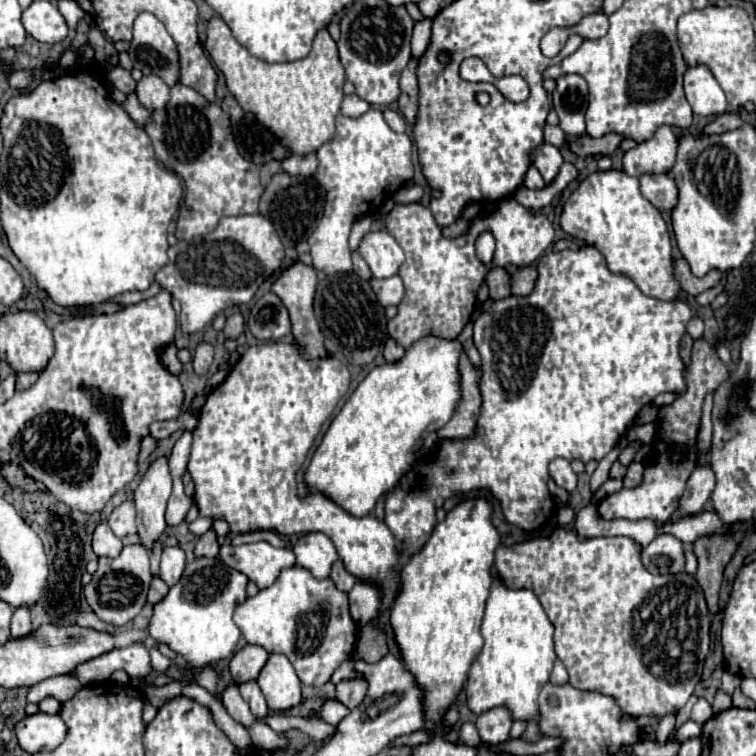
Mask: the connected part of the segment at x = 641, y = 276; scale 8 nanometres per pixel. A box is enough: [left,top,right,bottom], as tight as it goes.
[560,169,680,301]

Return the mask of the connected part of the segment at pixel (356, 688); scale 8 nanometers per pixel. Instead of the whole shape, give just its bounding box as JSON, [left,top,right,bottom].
[336,677,368,709]

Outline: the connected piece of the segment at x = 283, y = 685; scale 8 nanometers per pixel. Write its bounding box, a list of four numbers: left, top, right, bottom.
[256,653,302,711]

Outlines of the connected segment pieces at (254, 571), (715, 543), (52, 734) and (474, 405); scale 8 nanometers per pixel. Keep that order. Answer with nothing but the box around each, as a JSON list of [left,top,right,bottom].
[[220,541,296,589],[692,535,738,615],[14,713,66,753],[438,355,482,441]]

